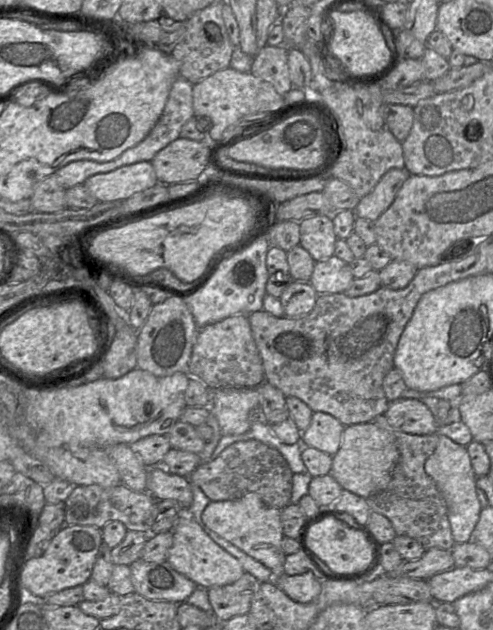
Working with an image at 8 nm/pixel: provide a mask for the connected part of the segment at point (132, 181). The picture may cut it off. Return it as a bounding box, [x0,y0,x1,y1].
[82,161,158,202]

